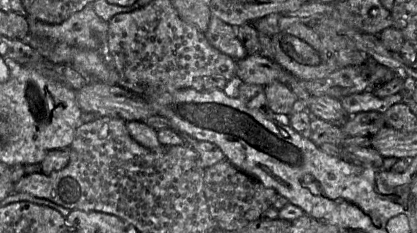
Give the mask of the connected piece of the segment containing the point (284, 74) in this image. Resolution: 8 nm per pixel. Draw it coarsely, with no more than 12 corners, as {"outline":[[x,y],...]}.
{"outline":[[261,55],[237,60],[243,83],[266,86],[294,78],[274,60]]}

